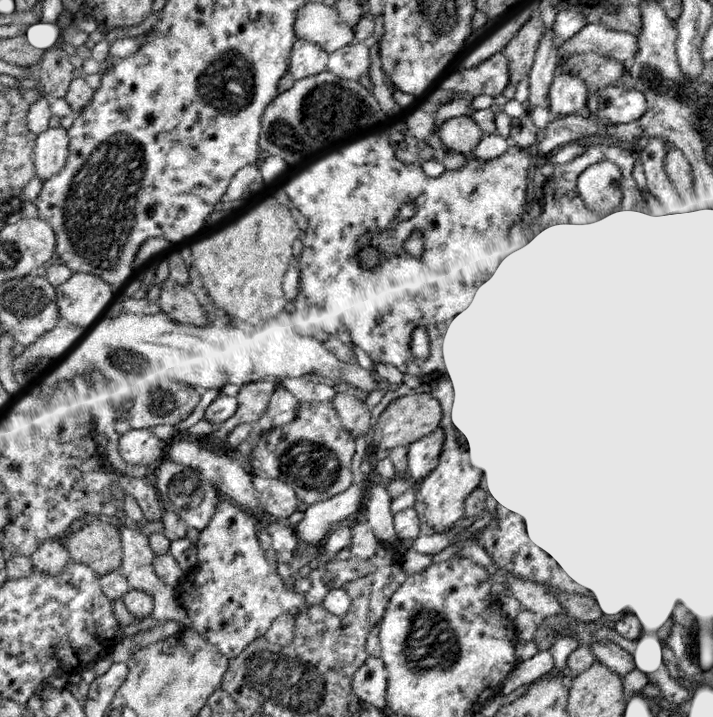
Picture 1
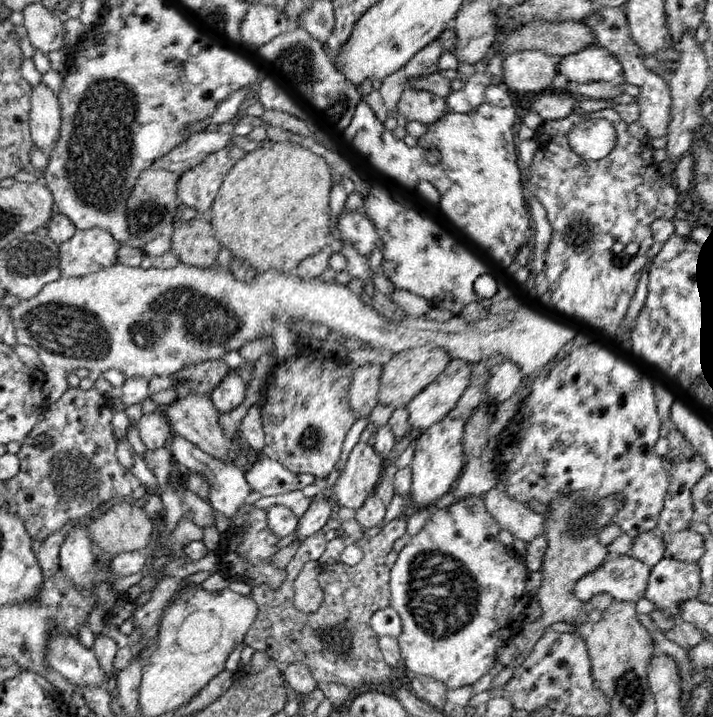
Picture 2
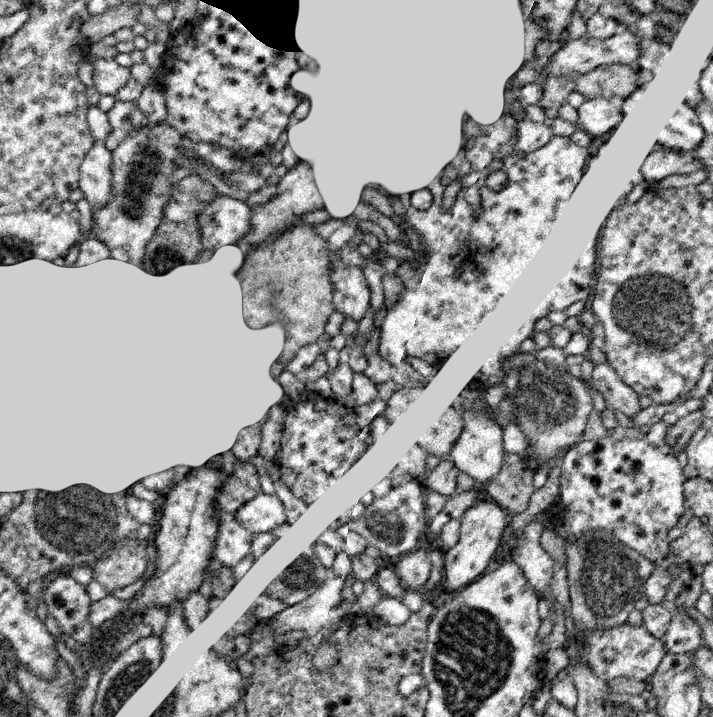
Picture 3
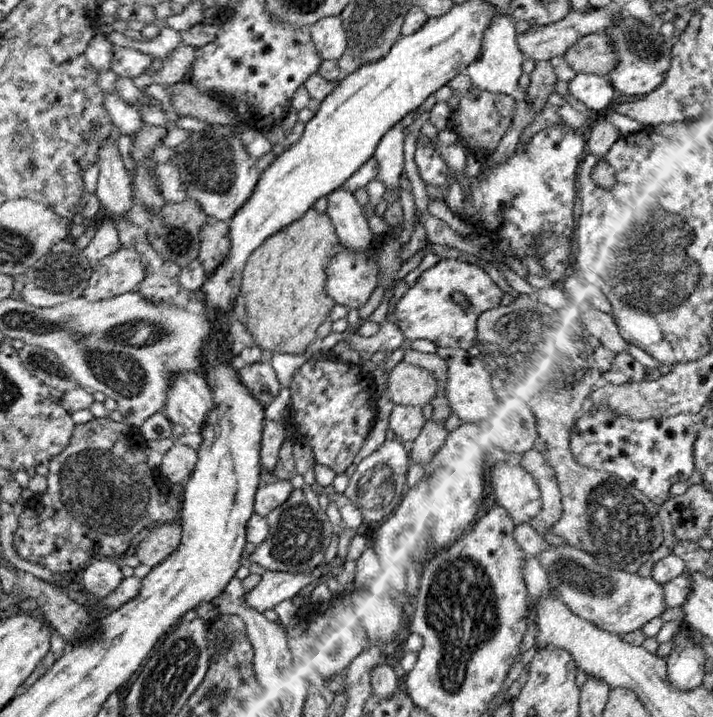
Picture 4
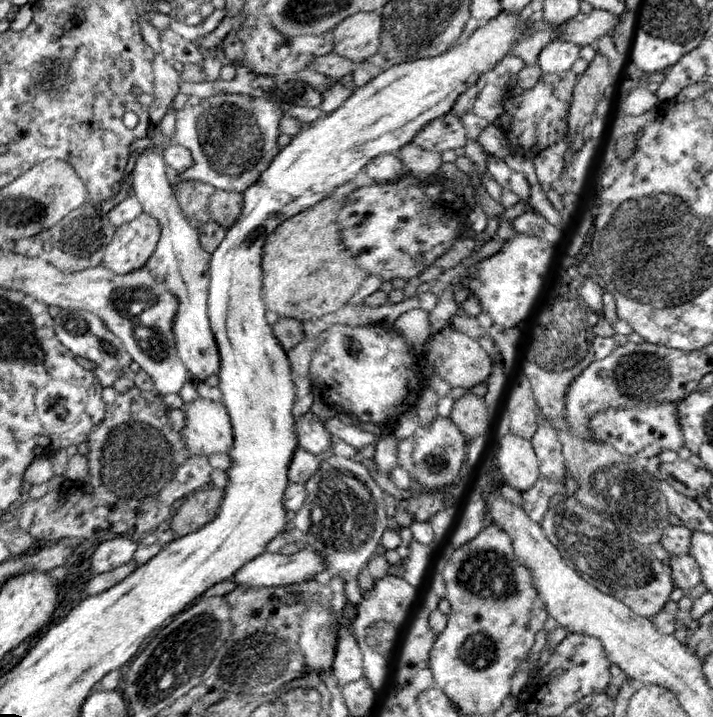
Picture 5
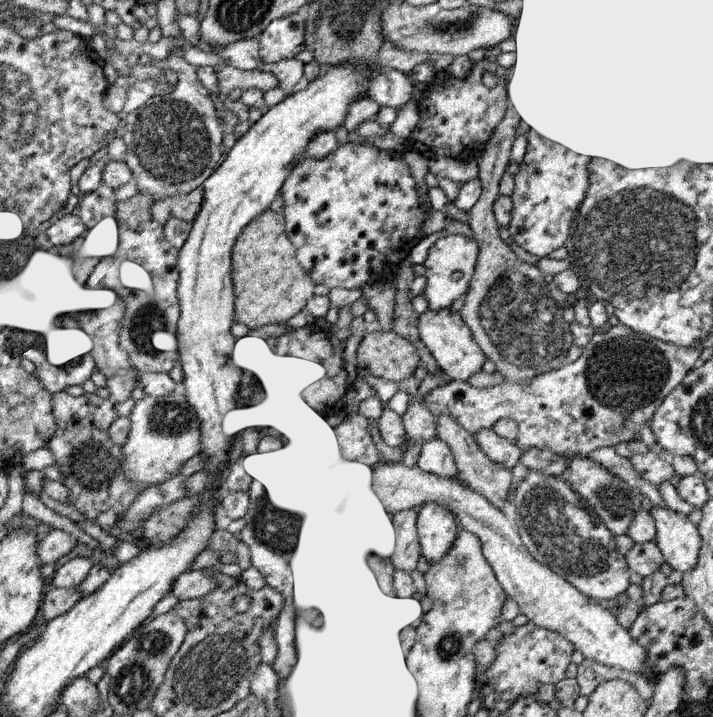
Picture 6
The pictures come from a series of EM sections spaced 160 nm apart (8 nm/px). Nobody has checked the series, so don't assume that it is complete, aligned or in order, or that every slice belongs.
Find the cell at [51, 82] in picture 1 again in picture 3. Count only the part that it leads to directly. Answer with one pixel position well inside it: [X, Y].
[110, 78]

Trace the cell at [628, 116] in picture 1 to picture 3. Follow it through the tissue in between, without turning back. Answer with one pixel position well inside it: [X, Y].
[678, 128]

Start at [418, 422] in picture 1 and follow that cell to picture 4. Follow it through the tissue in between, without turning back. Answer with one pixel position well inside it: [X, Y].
[410, 385]

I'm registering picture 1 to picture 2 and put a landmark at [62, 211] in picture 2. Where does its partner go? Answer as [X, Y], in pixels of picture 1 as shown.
[63, 256]

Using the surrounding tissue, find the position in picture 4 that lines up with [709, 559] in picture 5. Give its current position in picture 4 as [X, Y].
[691, 579]

